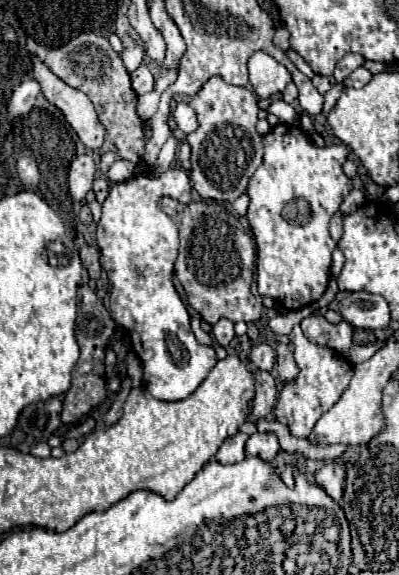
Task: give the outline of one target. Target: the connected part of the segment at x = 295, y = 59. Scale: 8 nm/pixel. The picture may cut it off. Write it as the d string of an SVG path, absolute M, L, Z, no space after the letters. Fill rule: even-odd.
M289 49L289 51L287 51L287 57L291 59L291 63L293 63L301 73L305 74L310 79L314 77L315 74L313 70L305 63L305 61L303 61L303 57L299 57L299 53L295 53L293 49Z

